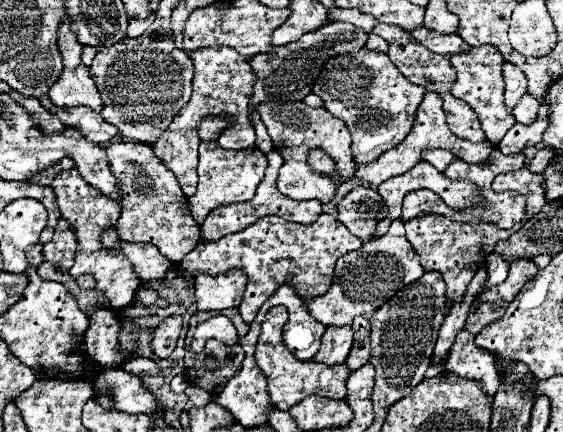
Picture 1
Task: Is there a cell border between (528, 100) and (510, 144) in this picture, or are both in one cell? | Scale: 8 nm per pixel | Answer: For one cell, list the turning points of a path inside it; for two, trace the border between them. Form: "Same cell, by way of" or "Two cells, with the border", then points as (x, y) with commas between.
Two cells, with the border (516, 123), (526, 125), (532, 124), (536, 120), (539, 107), (541, 106), (541, 102)

